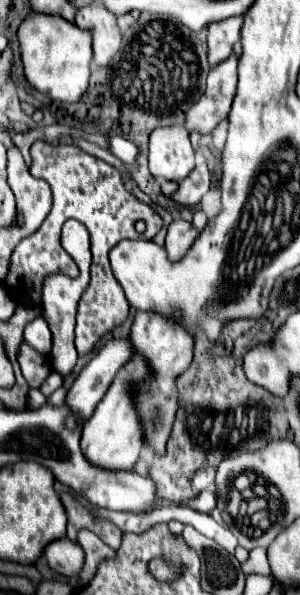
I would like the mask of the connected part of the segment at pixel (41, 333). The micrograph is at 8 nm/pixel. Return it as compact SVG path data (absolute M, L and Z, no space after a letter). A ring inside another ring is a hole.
M42 316L34 318L32 322L28 322L26 330L24 330L24 340L40 354L48 356L48 350L52 348L52 336L48 330L48 324Z

